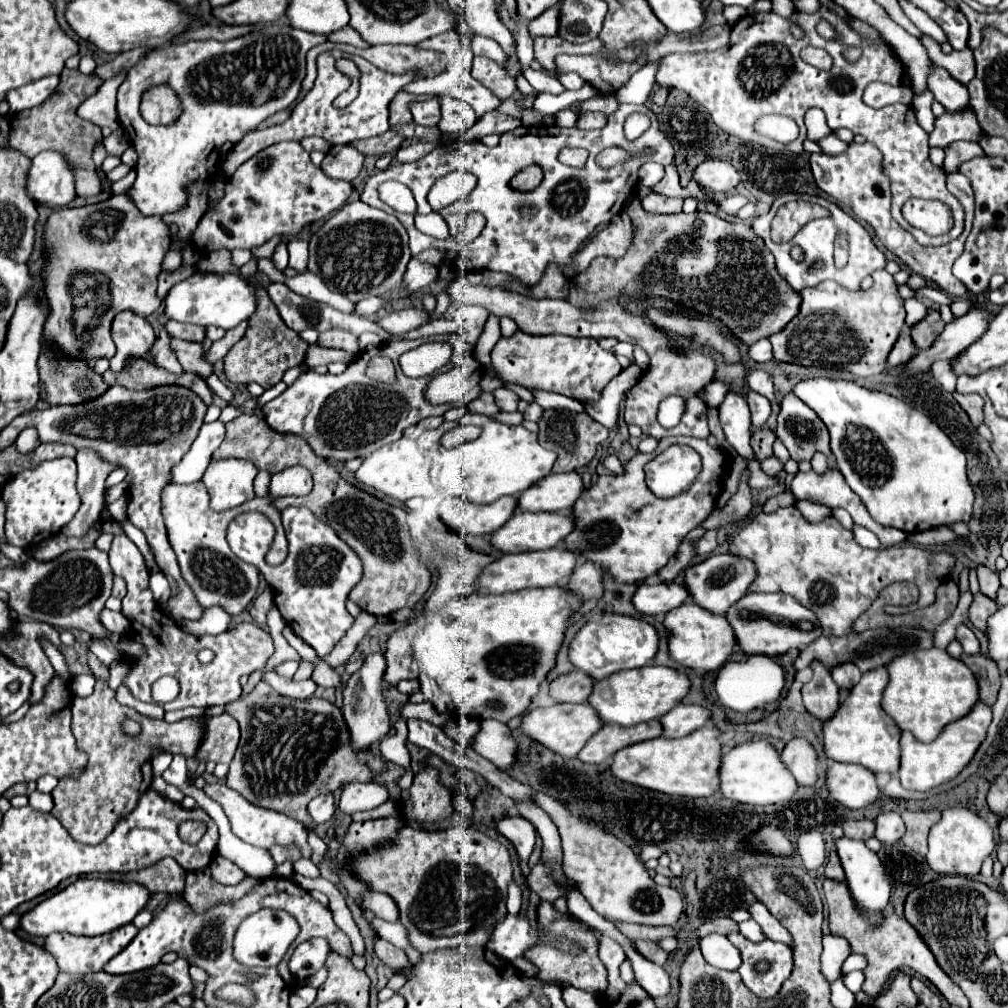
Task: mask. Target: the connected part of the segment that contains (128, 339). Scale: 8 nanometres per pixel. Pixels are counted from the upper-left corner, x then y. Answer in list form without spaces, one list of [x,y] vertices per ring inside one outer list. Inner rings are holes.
[[[123,311],[113,319],[113,341],[116,345],[116,353],[110,360],[110,366],[122,364],[126,357],[143,357],[145,361],[153,363],[151,347],[155,343],[153,327],[133,311]]]

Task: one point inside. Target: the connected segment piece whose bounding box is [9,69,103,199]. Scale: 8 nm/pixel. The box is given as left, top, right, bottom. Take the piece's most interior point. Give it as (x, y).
(55, 125)

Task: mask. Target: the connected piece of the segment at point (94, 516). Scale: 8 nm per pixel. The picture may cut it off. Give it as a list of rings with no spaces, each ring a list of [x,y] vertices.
[[[77,449],[75,461],[79,469],[77,491],[81,495],[81,507],[73,521],[63,529],[63,533],[83,537],[87,529],[99,519],[103,491],[107,489],[105,481],[111,471],[119,469],[119,465],[109,465],[109,461],[93,453],[93,449]]]

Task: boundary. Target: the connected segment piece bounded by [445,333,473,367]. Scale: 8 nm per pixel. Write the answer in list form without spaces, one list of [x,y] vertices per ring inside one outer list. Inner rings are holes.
[[[453,333],[453,335],[447,335],[447,337],[445,337],[445,343],[449,343],[449,345],[453,347],[453,355],[451,355],[447,367],[459,365],[461,359],[463,359],[463,355],[467,355],[467,353],[473,351],[473,347],[471,347],[469,343],[465,343],[465,341],[463,341],[459,335],[455,335],[455,333]]]

